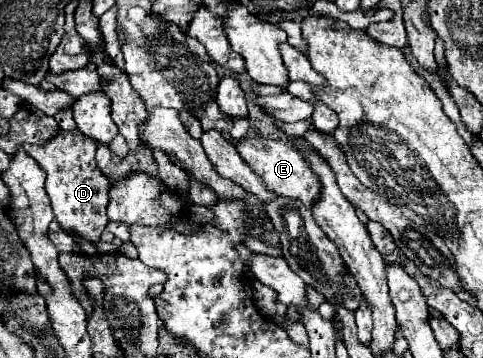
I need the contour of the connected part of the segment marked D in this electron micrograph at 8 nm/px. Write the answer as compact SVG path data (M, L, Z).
M59 129L53 139L45 145L23 145L27 155L31 155L47 173L45 191L51 199L55 219L61 229L77 231L91 243L99 241L109 219L105 215L105 195L111 187L111 179L95 163L95 139L81 135L81 131Z

